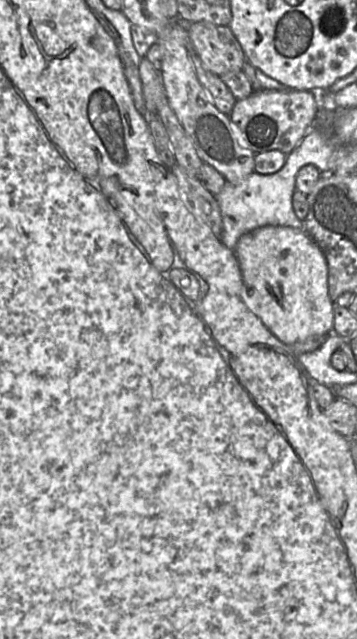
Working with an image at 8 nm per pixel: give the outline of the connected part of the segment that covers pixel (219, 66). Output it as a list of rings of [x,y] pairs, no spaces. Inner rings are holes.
[[[205,21],[188,23],[192,48],[203,66],[213,74],[243,70],[246,55],[230,26],[218,26]]]

